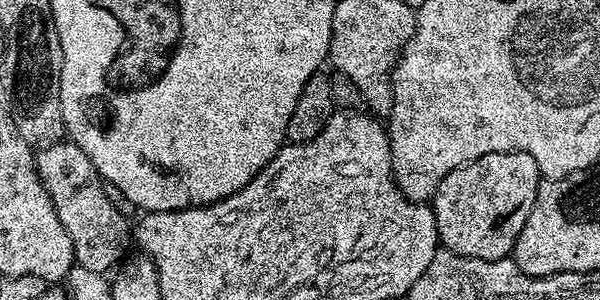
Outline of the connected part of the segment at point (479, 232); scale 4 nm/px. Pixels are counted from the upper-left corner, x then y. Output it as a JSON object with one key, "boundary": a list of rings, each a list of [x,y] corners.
{"boundary":[[[523,151],[488,153],[448,173],[432,200],[439,244],[473,259],[507,258],[528,221],[528,213],[532,213],[539,182],[536,161]]]}

